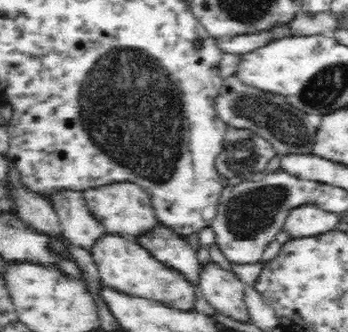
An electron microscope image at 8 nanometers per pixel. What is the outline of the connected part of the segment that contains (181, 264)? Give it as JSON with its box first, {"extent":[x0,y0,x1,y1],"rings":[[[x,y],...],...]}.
{"extent":[135,225,203,287],"rings":[[[162,225],[155,227],[148,236],[135,239],[140,245],[151,250],[151,254],[164,265],[180,272],[190,284],[197,287],[202,277],[203,267],[186,239],[168,231]]]}

